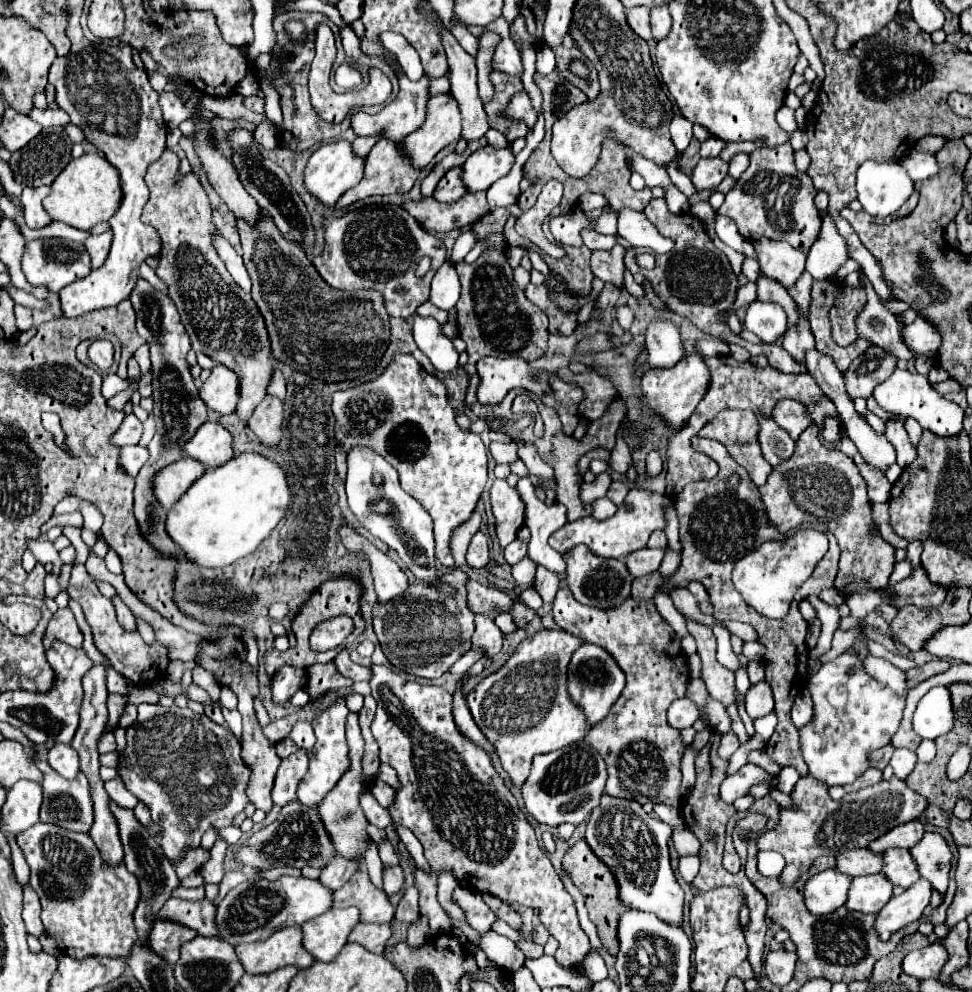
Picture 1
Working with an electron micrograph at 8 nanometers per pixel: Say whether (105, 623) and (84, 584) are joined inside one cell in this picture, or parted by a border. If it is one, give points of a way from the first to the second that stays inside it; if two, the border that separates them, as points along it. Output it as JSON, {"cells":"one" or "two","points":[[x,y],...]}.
{"cells":"one","points":[[94,603]]}

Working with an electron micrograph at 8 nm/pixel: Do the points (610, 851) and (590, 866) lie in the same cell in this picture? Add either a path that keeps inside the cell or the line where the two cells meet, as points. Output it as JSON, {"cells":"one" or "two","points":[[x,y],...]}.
{"cells":"two","points":[[585,839],[590,849],[594,851],[595,856],[598,856],[599,860],[604,861],[610,867],[617,881]]}

